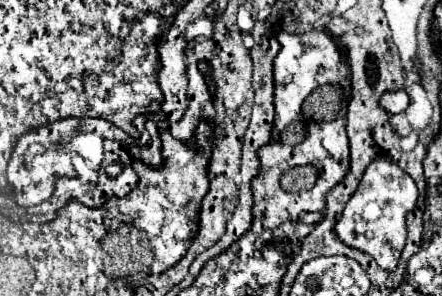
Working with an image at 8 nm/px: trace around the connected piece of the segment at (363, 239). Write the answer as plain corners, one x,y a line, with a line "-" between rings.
375,159
367,165
363,179
351,199
345,203
345,209
335,223
335,235
353,249
359,249
371,255
379,267
393,271
397,267
399,255
407,241
407,213
415,207
417,185
415,181
399,169
399,165
387,159

